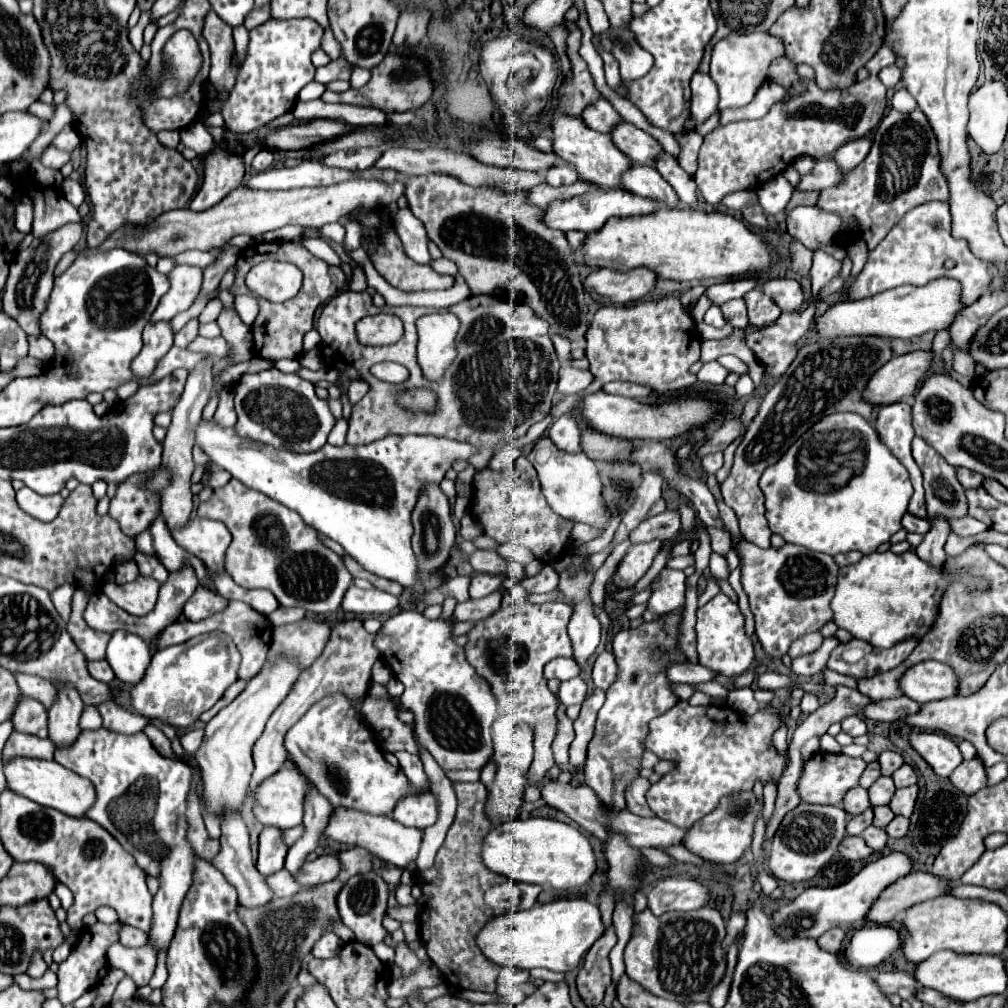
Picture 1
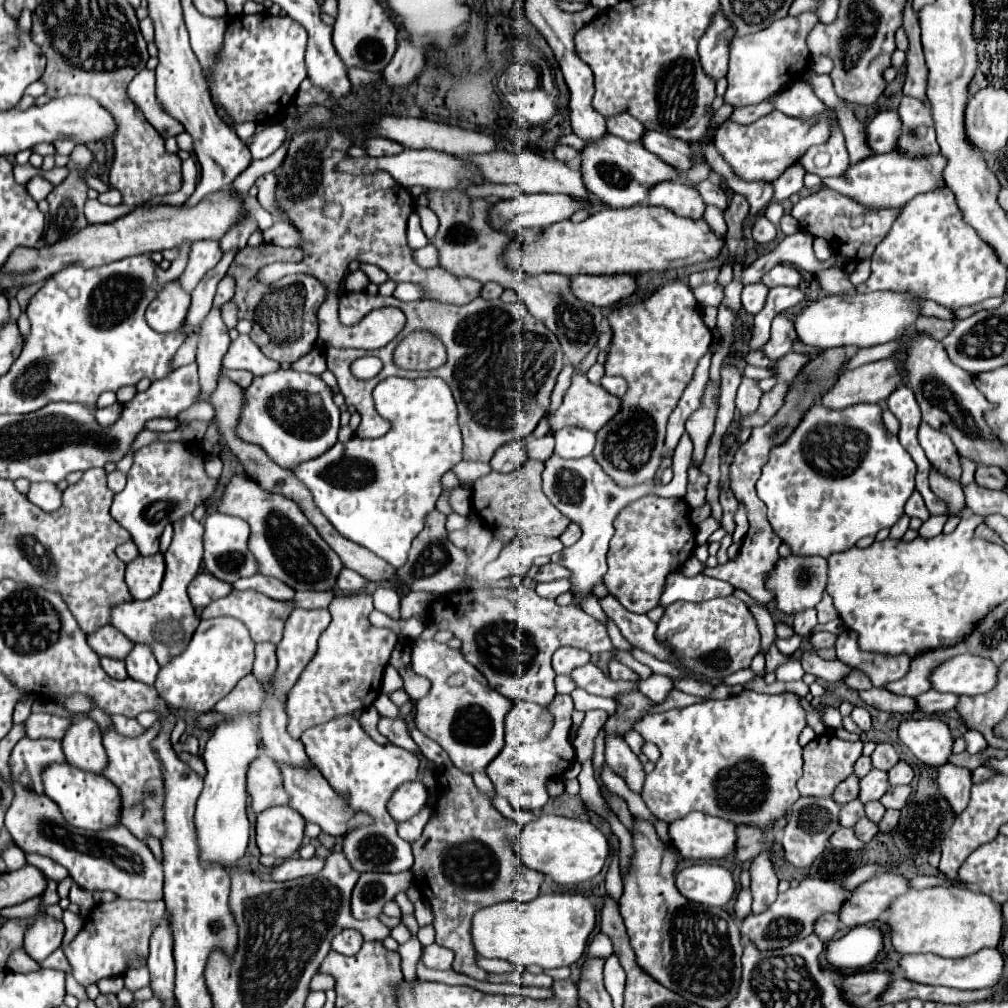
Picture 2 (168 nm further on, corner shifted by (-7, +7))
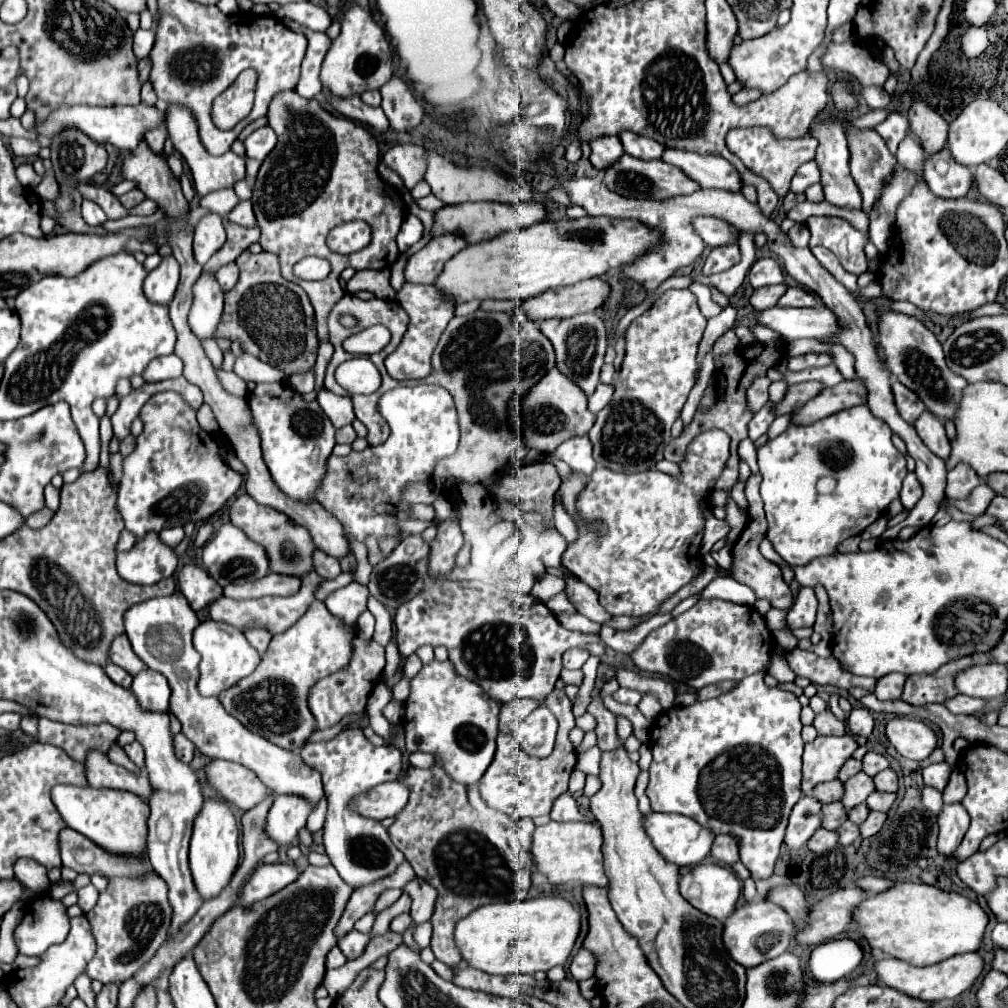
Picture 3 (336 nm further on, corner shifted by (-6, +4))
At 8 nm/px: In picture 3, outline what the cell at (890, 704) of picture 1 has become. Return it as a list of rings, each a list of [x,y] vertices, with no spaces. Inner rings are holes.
[[[954,696],[954,698],[948,698],[946,702],[946,708],[952,712],[952,714],[976,714],[984,708],[984,700],[980,698],[970,698],[970,696]]]

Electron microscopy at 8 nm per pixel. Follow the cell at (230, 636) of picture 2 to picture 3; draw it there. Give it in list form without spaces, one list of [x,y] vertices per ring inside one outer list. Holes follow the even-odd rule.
[[[204,620],[196,630],[196,650],[202,652],[200,660],[200,678],[198,678],[198,692],[202,696],[220,696],[224,690],[232,688],[238,680],[246,678],[252,674],[252,670],[260,664],[258,652],[250,646],[246,640],[244,632],[238,628],[226,624],[226,622],[214,622],[214,620]]]

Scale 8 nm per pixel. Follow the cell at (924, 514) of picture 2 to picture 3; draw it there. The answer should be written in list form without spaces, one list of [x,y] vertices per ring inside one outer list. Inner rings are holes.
[[[908,472],[908,476],[904,478],[902,492],[900,492],[900,500],[902,500],[906,510],[912,510],[920,498],[922,498],[922,486],[920,486],[916,474]]]

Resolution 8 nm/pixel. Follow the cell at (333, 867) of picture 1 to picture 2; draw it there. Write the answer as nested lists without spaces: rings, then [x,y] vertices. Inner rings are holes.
[[[285,859],[283,863],[271,867],[271,881],[289,881],[289,879],[299,879],[305,875],[319,873],[323,869],[323,859]]]

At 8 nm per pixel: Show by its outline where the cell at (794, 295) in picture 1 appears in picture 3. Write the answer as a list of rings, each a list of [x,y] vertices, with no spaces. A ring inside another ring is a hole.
[[[760,258],[752,264],[748,272],[752,288],[762,288],[770,284],[784,284],[784,272],[774,258]]]

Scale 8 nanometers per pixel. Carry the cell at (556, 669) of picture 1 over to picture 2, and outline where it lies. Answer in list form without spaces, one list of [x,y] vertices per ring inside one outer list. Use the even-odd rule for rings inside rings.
[[[575,647],[557,649],[553,655],[553,669],[557,675],[569,675],[575,667],[581,667],[589,661],[589,653]]]

